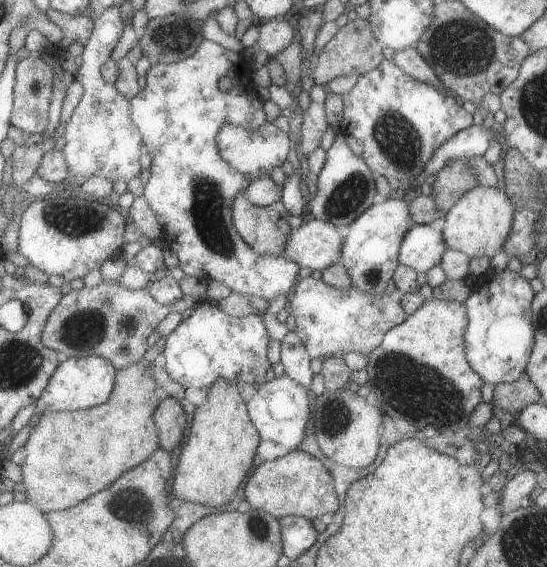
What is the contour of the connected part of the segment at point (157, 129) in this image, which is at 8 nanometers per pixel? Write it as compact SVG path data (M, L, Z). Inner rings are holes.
M204 40L198 51L191 57L181 62L174 62L171 64L159 63L151 65L150 70L146 74L146 85L145 88L131 101L131 114L135 124L140 128L143 133L143 143L145 151L148 152L152 159L150 166L151 177L144 185L144 196L148 200L148 203L155 209L155 212L161 216L164 224L164 241L167 247L172 249L179 259L179 267L189 276L195 276L200 280L217 280L218 282L226 284L232 291L241 294L247 294L248 297L261 297L265 301L271 301L273 297L278 297L280 294L292 295L293 289L297 282L301 280L300 269L301 266L292 259L282 256L260 256L256 253L255 249L252 249L251 245L240 235L235 221L233 220L233 205L235 199L239 196L240 192L244 192L247 187L252 183L250 177L245 173L238 171L228 163L220 153L219 143L217 140L218 132L222 129L223 125L234 124L237 127L248 128L249 130L255 130L256 128L262 127L267 122L267 111L265 109L264 101L258 97L256 92L256 85L254 79L252 79L251 61L245 56L244 52L236 52L227 50L222 45L215 43L211 40ZM228 76L233 84L233 88L227 92L222 91L218 87L220 83L220 77Z

